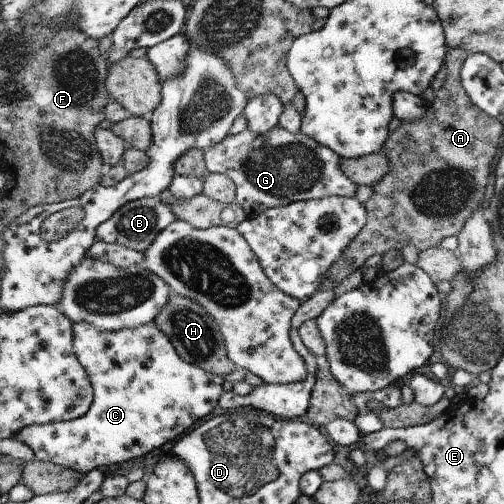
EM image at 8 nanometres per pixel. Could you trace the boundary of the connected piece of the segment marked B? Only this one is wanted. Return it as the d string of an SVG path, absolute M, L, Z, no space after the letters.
M160 196L135 200L122 206L108 221L101 224L100 228L96 230L96 240L143 253L174 220L177 220L174 210Z

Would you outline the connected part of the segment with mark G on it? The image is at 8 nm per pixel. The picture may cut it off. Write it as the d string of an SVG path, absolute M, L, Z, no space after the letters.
M280 126L264 134L240 128L205 150L204 154L208 171L222 173L232 179L235 202L244 209L247 218L294 201L329 196L355 197L358 188L339 167L342 160L339 154L302 131L292 134Z

